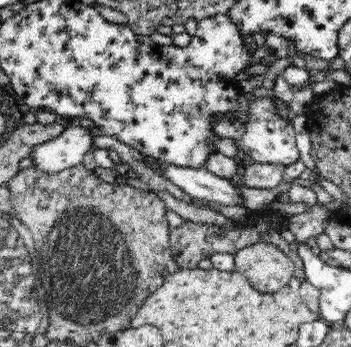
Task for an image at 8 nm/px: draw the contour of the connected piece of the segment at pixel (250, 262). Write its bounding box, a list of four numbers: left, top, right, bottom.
[235,243,294,294]

